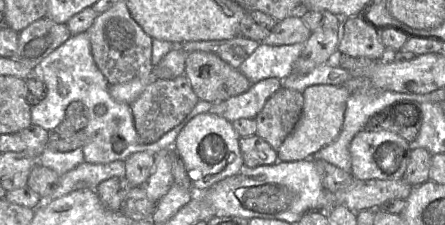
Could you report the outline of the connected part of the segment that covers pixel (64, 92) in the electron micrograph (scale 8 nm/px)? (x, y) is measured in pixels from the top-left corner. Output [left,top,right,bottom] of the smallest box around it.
[31,31,212,176]

